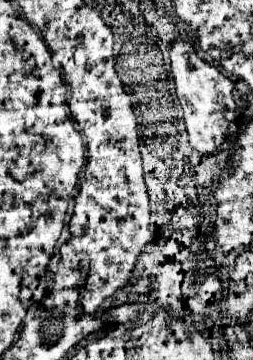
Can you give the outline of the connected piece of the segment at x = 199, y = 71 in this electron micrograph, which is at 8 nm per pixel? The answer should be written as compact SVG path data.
M176 39L170 49L172 61L172 77L176 81L176 95L184 109L184 123L188 131L188 141L192 149L200 153L200 157L210 157L220 151L220 145L228 137L228 127L236 119L236 103L232 97L234 83L226 75L222 75L216 67L202 61L192 43Z

